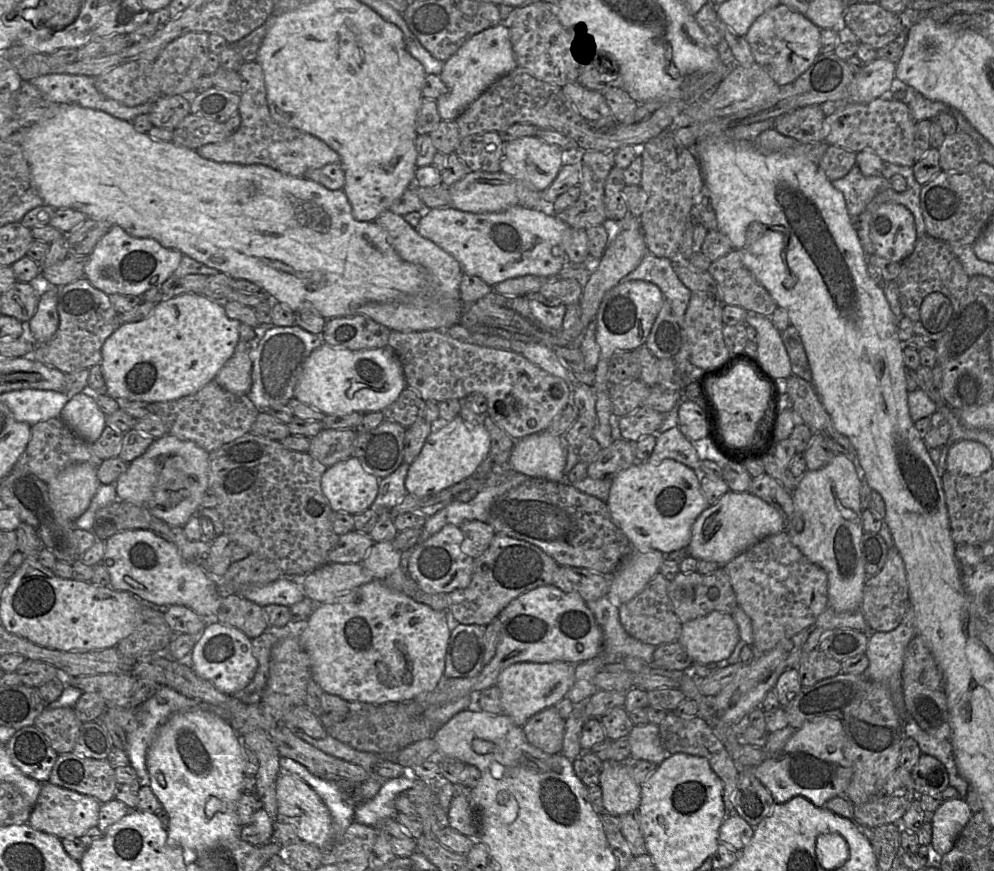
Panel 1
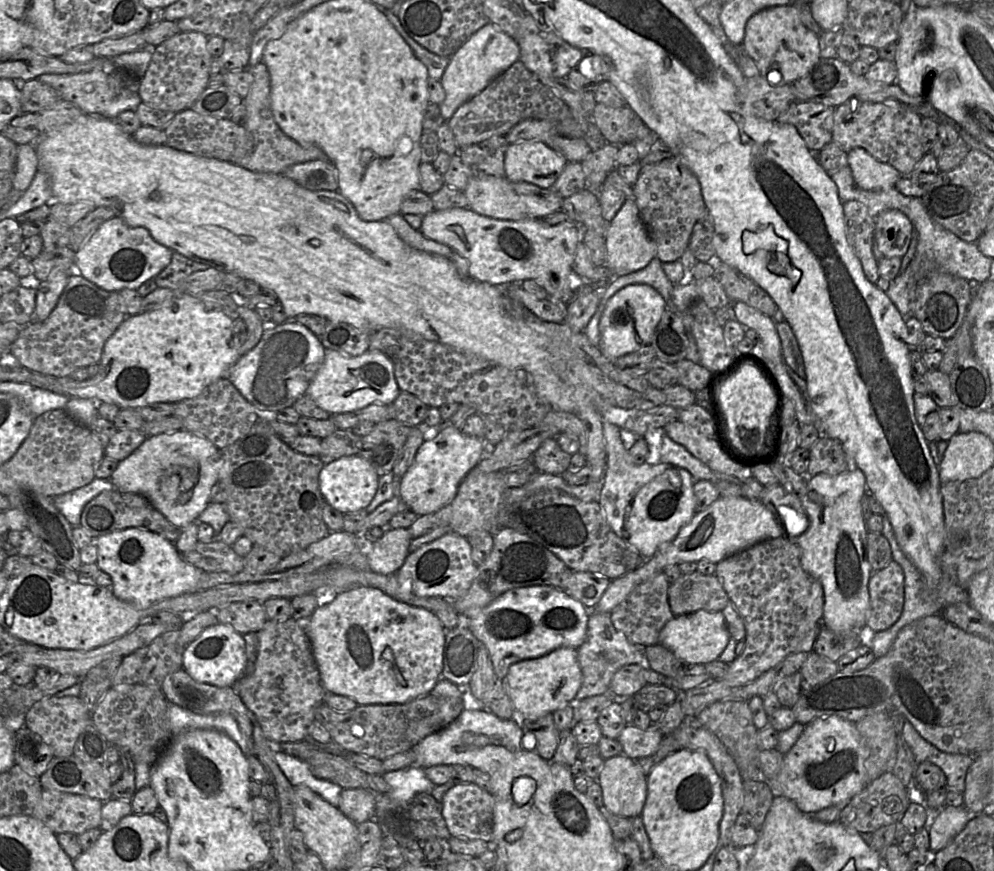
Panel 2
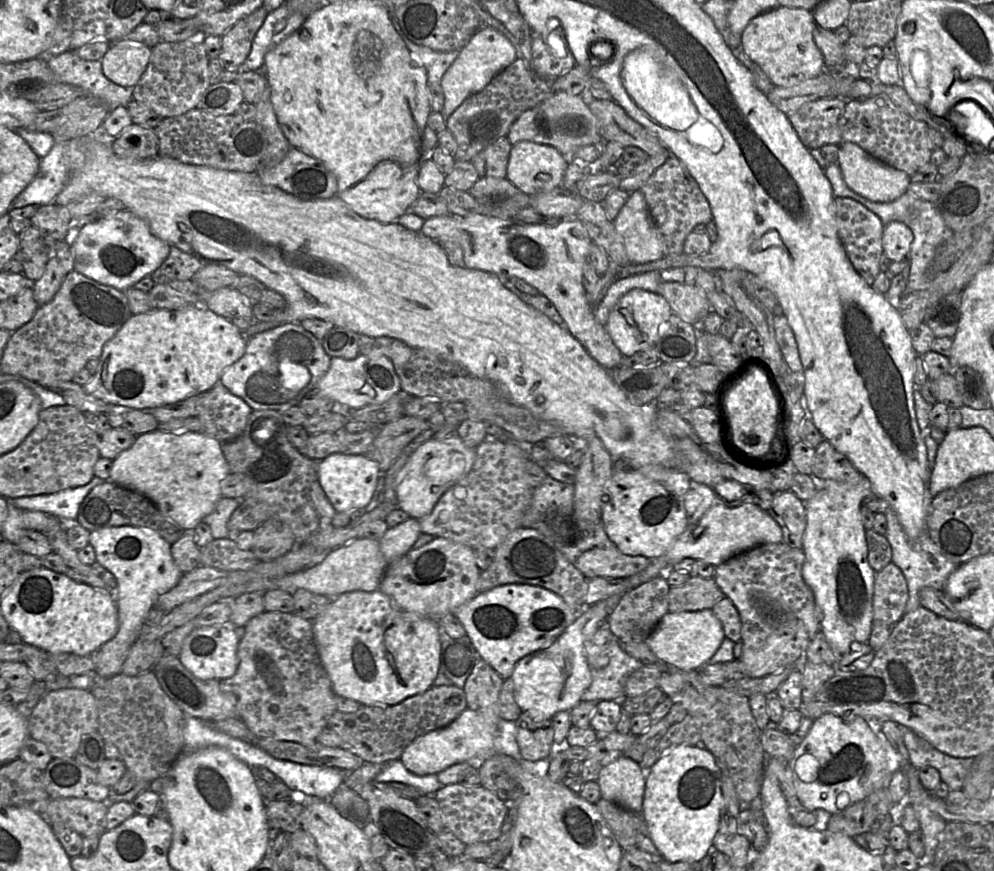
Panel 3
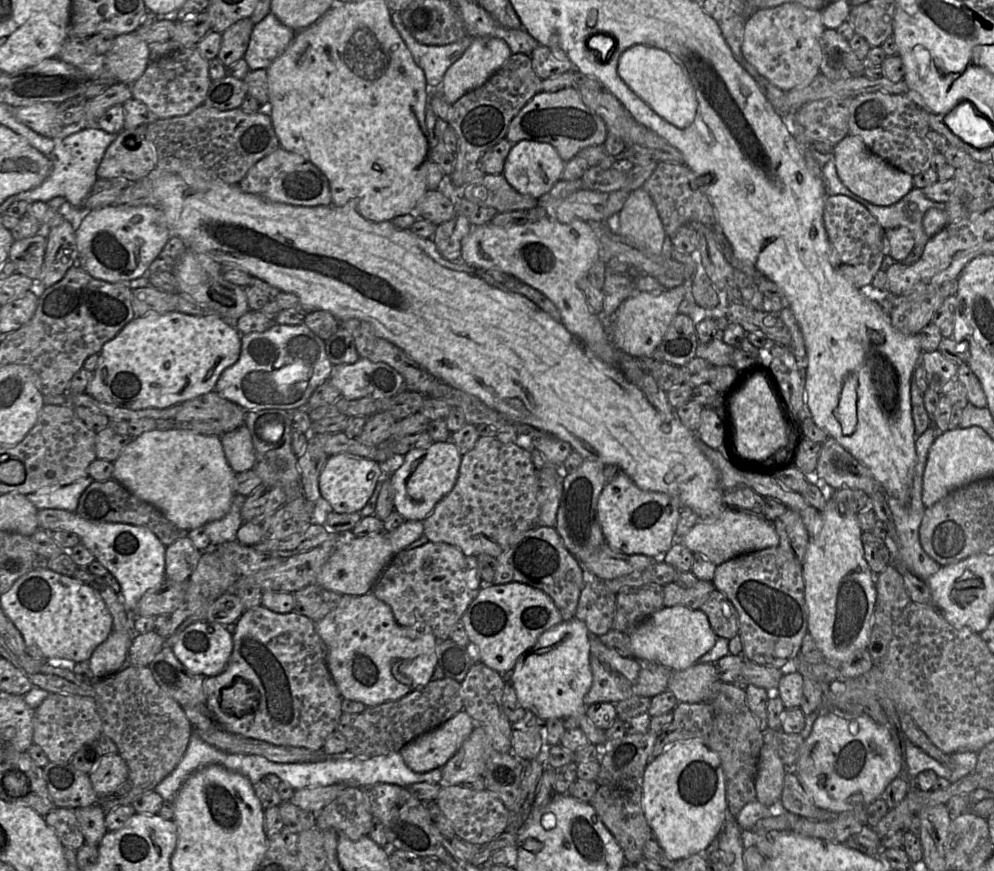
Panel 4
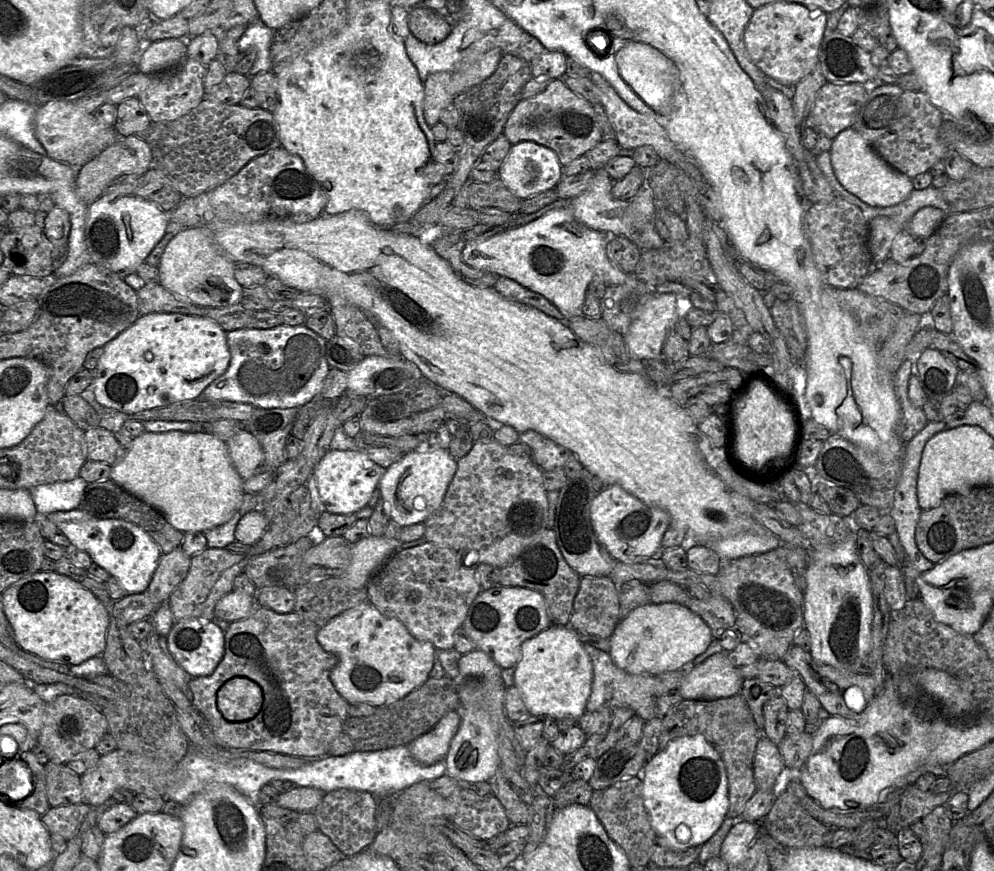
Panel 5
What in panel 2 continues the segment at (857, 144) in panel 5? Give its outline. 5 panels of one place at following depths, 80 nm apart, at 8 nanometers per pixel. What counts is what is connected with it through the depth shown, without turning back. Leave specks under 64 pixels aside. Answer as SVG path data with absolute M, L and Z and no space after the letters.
M853 148L847 153L847 166L855 184L866 191L891 189L902 177L894 167L875 159L863 148Z

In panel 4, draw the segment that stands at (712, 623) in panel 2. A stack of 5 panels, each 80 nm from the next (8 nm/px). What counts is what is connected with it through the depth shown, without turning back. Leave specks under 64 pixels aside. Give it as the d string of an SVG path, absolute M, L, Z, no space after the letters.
M684 606L663 607L629 634L632 656L640 662L662 665L672 671L687 669L714 646L717 636L713 632L707 615L700 609Z

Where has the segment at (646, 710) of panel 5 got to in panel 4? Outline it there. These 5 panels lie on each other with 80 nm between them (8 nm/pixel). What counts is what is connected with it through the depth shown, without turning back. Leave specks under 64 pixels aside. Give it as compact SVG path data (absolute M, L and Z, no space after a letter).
M590 635L589 661L592 685L583 698L586 707L594 703L616 704L634 696L633 685L642 663L633 657L622 657L606 647L599 636Z

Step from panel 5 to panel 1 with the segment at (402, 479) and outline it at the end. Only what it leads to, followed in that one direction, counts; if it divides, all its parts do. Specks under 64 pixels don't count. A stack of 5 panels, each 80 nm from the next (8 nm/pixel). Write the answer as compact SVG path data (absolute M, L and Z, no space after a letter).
M459 415L451 421L442 422L433 429L420 453L410 464L404 483L406 491L409 494L419 497L437 494L471 476L482 461L488 456L489 451L490 437L483 423L473 425L465 422Z

